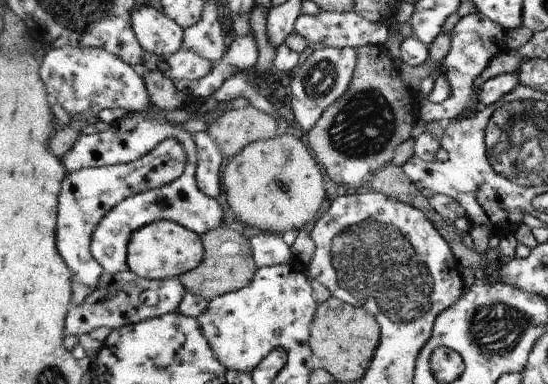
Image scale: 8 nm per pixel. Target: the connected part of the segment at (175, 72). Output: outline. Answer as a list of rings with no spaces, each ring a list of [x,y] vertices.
[[[183,49],[176,54],[168,57],[169,68],[165,73],[177,81],[177,79],[191,79],[191,81],[197,81],[197,79],[203,79],[207,77],[216,66],[214,61],[203,57],[197,51],[191,51],[190,49]]]

